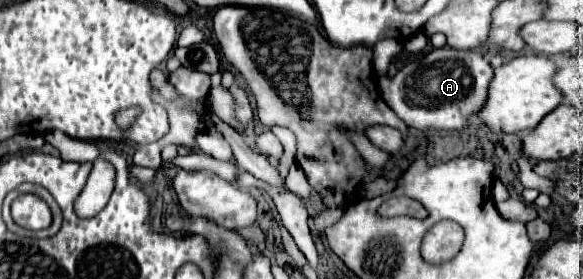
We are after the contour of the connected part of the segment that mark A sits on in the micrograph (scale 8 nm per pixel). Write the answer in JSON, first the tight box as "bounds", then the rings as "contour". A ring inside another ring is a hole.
{"bounds":[379,46,493,130],"contour":[[[443,46],[431,50],[423,60],[403,66],[393,78],[381,78],[379,84],[383,88],[383,98],[393,100],[393,112],[403,120],[407,118],[407,124],[419,130],[463,130],[467,126],[467,116],[473,116],[485,104],[491,78],[493,68],[481,52]]]}

